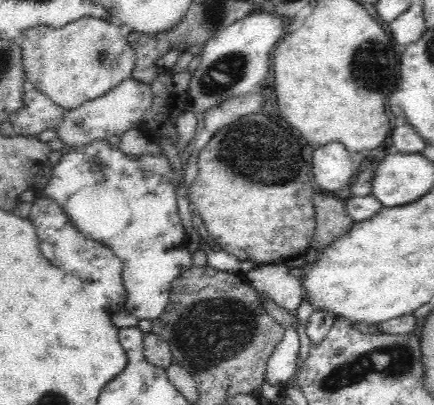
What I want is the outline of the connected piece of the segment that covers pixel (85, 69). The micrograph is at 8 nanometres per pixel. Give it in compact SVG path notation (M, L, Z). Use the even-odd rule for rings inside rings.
M83 16L61 28L42 25L26 29L18 39L26 80L67 111L96 100L132 76L136 59L124 29L114 21Z

